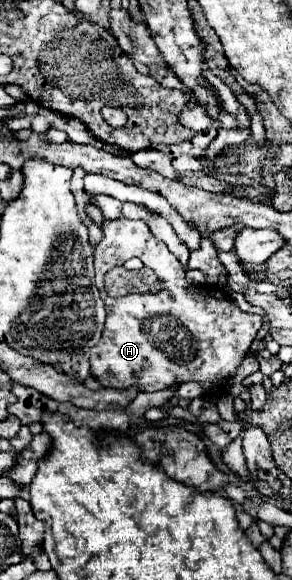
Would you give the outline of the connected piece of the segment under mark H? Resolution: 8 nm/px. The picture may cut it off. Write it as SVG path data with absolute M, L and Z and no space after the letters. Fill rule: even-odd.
M103 217L103 241L95 247L93 253L95 253L95 281L97 281L97 289L101 291L101 299L103 299L105 309L107 309L107 321L105 321L105 331L103 331L101 341L91 349L91 359L89 359L89 361L91 361L91 375L93 375L103 387L129 389L130 386L135 385L139 391L161 391L161 389L167 389L167 387L171 387L171 385L181 385L181 383L187 383L187 381L197 381L197 383L201 383L201 385L207 389L205 395L209 395L213 383L225 385L225 383L229 383L229 381L235 377L237 367L239 367L241 361L245 359L247 349L251 347L251 343L253 343L255 337L257 337L257 331L261 329L263 319L261 319L259 315L243 313L243 311L231 301L231 297L229 297L223 289L219 289L219 287L215 287L215 285L191 285L191 283L187 283L187 281L185 281L185 269L183 269L183 265L177 261L177 257L167 249L167 245L165 245L163 241L159 241L159 239L153 237L153 233L149 231L149 227L147 227L145 221L129 221L129 219L125 219L125 217L117 217L117 219L105 219L105 217ZM131 257L139 257L139 259L143 261L143 265L151 267L151 269L157 273L157 277L159 277L161 283L165 285L165 289L163 289L161 293L153 293L153 295L127 295L127 297L119 297L119 299L113 299L113 297L109 297L109 295L105 293L105 279L103 279L105 273L111 271L111 269L116 266L123 265L125 261L129 261Z

